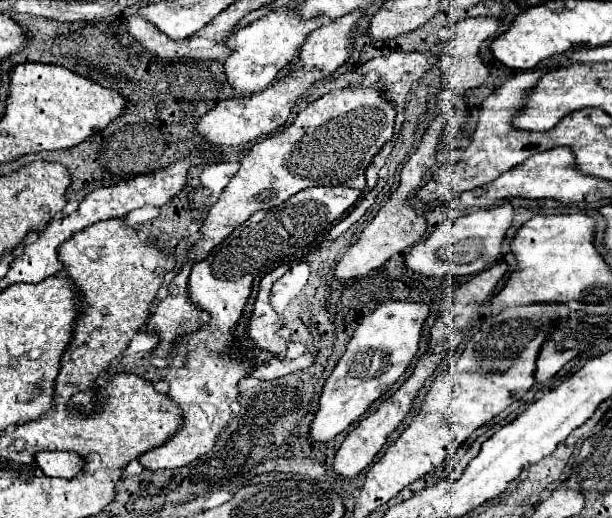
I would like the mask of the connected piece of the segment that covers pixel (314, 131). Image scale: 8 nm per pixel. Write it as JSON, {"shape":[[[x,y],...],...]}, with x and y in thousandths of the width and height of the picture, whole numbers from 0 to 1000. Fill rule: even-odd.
{"shape":[[[613,160],[603,168],[577,164],[541,176],[505,199],[472,245],[417,276],[394,307],[394,326],[377,342],[361,384],[345,400],[328,438],[332,461],[319,469],[325,485],[312,485],[312,515],[332,504],[345,481],[371,461],[384,438],[400,431],[410,411],[453,400],[502,361],[567,357],[593,365],[606,307],[642,264],[645,218],[645,203]]]}

